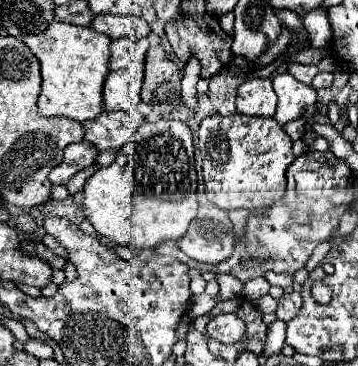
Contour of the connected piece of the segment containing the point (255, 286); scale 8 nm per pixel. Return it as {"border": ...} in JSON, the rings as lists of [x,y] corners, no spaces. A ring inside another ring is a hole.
{"border":[[[252,279],[250,283],[244,283],[244,289],[242,289],[242,295],[250,301],[266,295],[270,289],[270,283],[266,279]]]}

